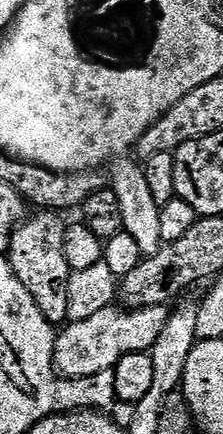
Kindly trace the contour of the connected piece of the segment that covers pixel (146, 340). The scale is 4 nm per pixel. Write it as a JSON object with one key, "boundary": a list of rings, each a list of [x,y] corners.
{"boundary":[[[113,304],[102,308],[102,312],[97,312],[86,320],[68,322],[56,335],[53,363],[57,371],[68,378],[83,380],[95,374],[102,374],[104,370],[111,370],[116,366],[122,356],[151,351],[169,313],[167,305],[147,306],[137,310]]]}

